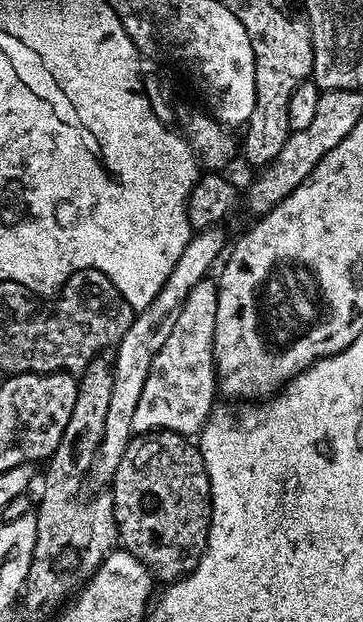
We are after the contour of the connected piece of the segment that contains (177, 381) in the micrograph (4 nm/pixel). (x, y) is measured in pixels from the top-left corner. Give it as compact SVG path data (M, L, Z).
M191 322L183 328L177 328L176 326L173 328L173 332L166 339L161 350L157 351L152 360L152 365L149 366L148 377L145 378L145 384L141 389L137 408L133 411L132 433L177 432L180 436L195 438L203 431L205 422L211 417L217 403L214 333L215 325L211 322L201 325L199 332L195 332L195 324Z

